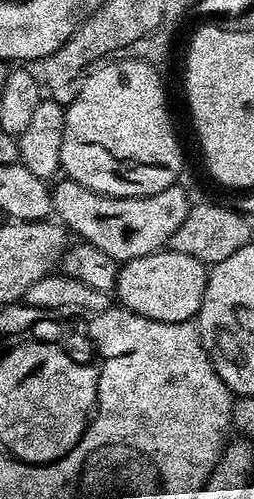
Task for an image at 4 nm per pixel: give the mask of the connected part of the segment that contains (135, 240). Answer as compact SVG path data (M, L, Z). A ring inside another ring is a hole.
M70 180L62 181L56 181L51 191L54 217L76 239L93 244L93 248L101 248L101 252L113 256L120 264L141 256L157 254L164 249L170 243L173 232L181 228L181 223L193 205L193 198L187 195L183 184L170 186L156 194L118 198L98 194Z

